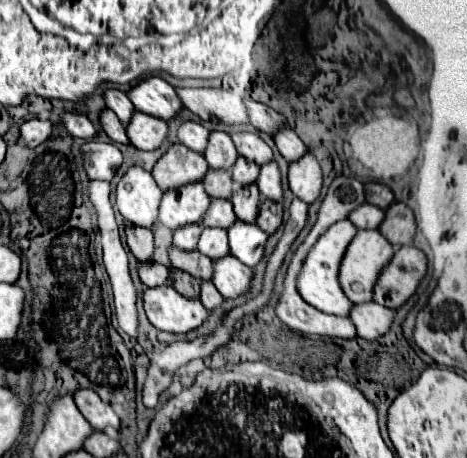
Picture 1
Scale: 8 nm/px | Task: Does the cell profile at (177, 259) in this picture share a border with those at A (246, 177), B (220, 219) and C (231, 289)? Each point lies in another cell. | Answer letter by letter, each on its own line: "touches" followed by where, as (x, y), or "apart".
A: apart
B: apart
C: touches (211, 271)

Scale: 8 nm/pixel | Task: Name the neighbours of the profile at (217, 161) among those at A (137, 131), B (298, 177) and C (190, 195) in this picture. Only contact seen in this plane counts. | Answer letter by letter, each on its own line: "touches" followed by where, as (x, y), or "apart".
A: apart
B: apart
C: apart

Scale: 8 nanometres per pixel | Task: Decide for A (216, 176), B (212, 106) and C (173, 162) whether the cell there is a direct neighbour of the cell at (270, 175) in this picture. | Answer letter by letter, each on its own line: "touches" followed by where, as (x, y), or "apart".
A: apart
B: apart
C: apart

